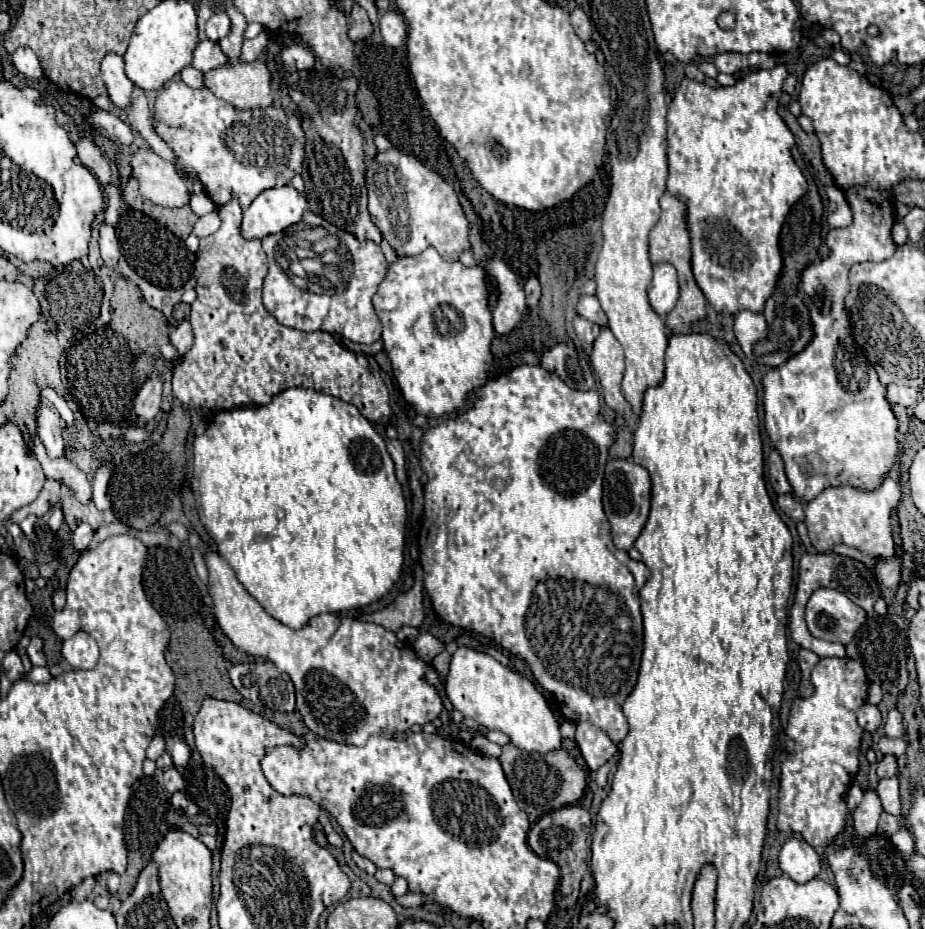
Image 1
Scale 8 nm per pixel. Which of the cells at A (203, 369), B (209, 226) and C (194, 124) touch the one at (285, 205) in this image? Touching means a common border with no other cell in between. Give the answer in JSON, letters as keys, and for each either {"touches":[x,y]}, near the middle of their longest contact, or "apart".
{"A":{"touches":[240,230]},"B":"apart","C":{"touches":[264,190]}}

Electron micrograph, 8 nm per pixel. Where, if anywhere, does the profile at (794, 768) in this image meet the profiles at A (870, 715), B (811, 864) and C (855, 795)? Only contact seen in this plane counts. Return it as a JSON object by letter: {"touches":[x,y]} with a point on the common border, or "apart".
{"A":{"touches":[856,717]},"B":{"touches":[802,838]},"C":{"touches":[845,799]}}

